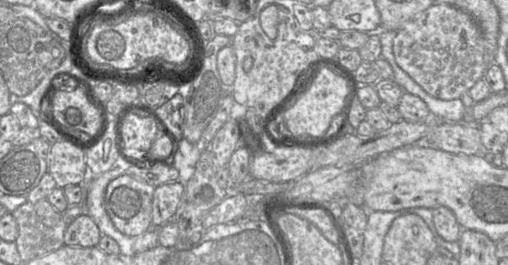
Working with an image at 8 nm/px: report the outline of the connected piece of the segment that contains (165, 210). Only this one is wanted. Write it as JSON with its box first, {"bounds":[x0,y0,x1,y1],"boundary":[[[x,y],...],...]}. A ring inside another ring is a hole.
{"bounds":[152,182,184,229],"boundary":[[[170,182],[155,187],[152,197],[152,226],[155,229],[168,221],[173,221],[184,192],[184,185]]]}

